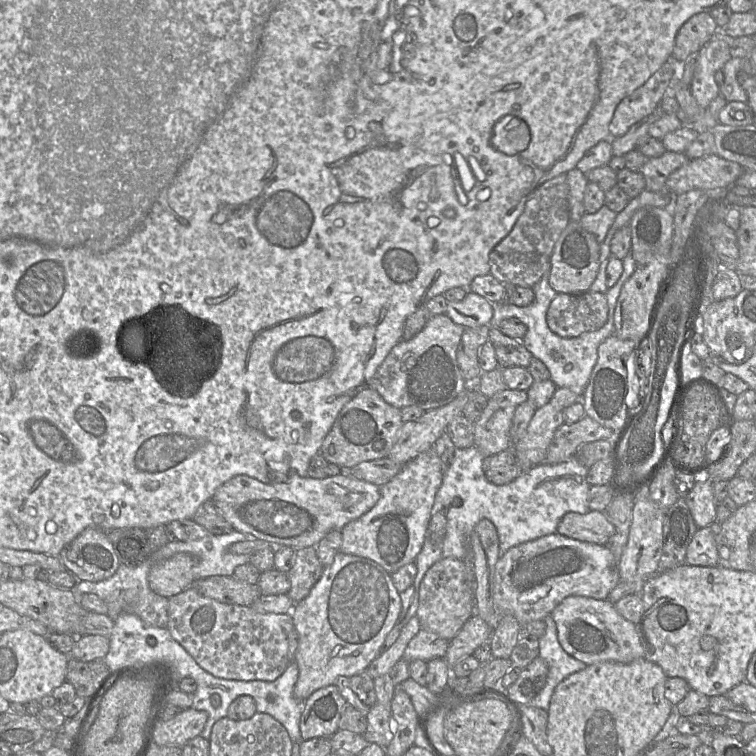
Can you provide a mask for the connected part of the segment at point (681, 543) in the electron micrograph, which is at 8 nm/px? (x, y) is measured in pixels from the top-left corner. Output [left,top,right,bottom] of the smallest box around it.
[658,498,697,573]

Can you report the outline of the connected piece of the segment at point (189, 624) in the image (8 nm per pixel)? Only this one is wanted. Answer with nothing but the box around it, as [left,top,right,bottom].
[167,587,294,681]

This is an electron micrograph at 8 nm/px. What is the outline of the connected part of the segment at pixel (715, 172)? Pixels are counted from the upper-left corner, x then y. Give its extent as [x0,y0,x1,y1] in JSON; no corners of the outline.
[666,154,744,201]

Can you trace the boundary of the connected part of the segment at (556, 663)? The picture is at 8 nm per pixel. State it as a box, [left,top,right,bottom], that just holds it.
[528,615,587,711]

